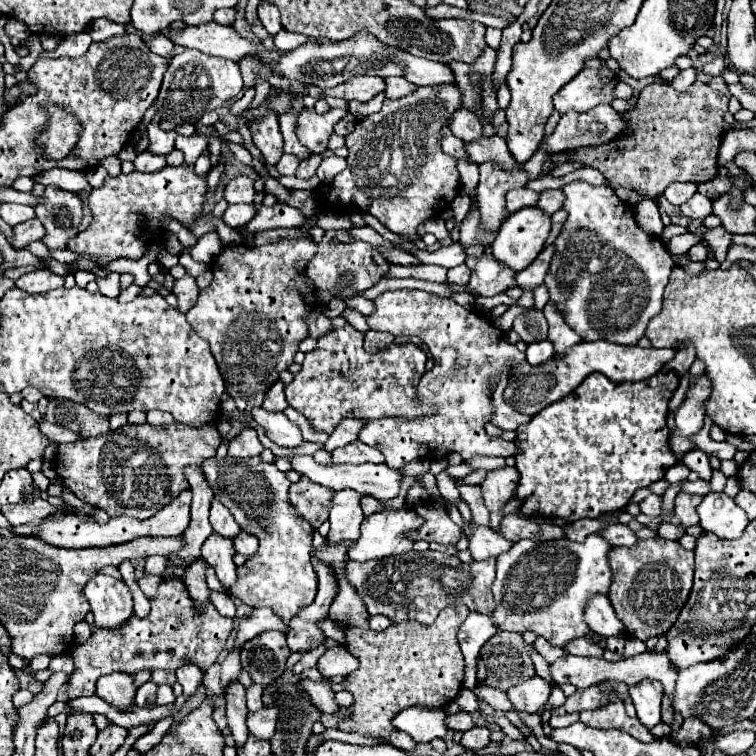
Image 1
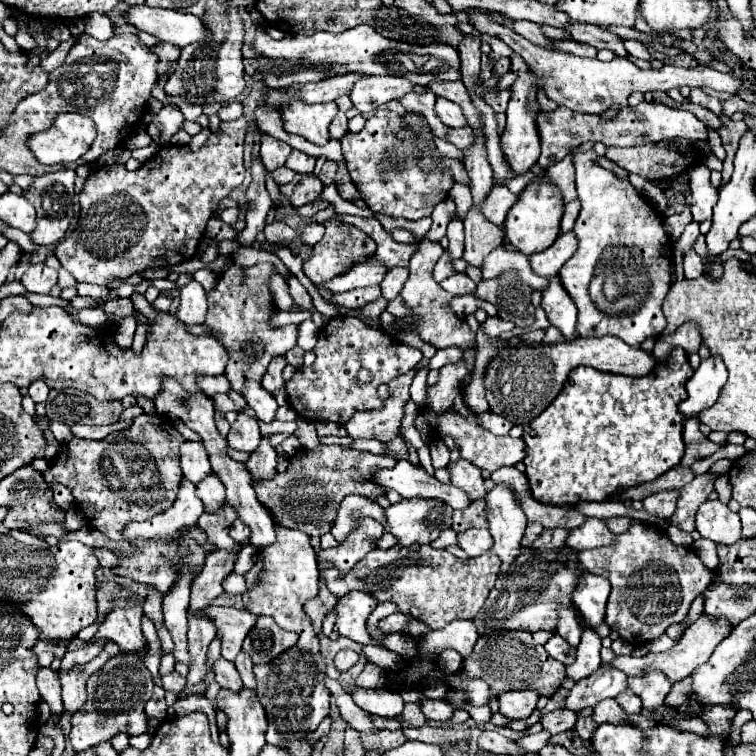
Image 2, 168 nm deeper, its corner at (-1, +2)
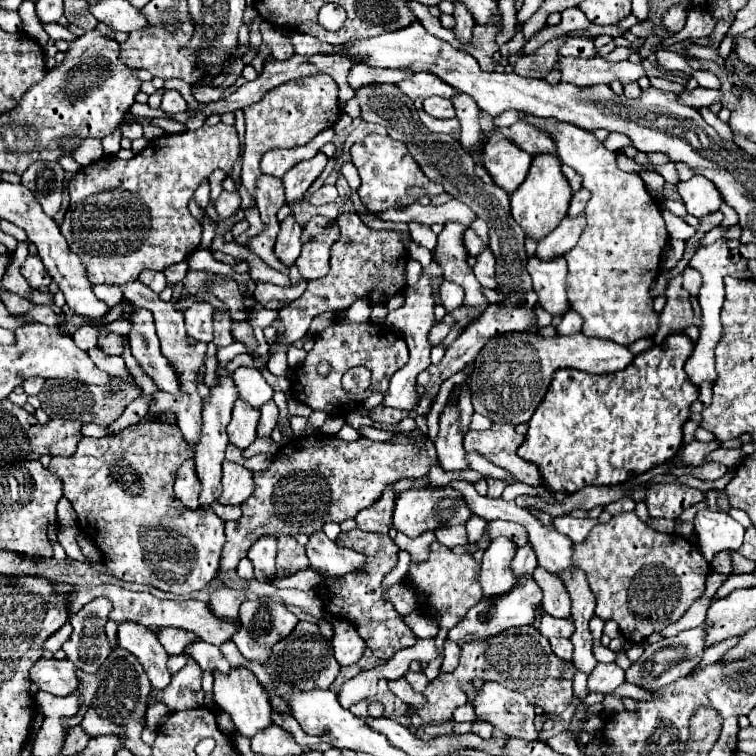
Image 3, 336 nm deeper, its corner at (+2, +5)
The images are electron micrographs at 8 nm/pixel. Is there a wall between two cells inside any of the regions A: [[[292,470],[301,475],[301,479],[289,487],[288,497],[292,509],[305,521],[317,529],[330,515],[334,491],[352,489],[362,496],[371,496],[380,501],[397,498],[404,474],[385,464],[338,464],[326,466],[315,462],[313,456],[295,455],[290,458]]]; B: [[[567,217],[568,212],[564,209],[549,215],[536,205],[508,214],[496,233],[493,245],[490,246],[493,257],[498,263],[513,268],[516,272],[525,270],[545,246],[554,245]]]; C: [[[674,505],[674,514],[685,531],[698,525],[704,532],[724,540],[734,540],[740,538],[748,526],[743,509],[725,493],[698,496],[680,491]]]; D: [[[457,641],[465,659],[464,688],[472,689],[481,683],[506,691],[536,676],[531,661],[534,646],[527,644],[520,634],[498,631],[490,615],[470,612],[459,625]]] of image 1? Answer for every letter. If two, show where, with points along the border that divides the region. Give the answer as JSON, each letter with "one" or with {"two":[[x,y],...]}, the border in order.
{"A":{"two":[[301,475],[306,475],[314,482],[324,485],[333,491]]},"B":{"two":[[552,215],[550,232],[544,241],[545,245]]},"C":{"two":[[704,496],[695,508],[699,518],[698,525]]},"D":{"two":[[498,631],[478,652],[475,661],[475,676],[478,682]]}}

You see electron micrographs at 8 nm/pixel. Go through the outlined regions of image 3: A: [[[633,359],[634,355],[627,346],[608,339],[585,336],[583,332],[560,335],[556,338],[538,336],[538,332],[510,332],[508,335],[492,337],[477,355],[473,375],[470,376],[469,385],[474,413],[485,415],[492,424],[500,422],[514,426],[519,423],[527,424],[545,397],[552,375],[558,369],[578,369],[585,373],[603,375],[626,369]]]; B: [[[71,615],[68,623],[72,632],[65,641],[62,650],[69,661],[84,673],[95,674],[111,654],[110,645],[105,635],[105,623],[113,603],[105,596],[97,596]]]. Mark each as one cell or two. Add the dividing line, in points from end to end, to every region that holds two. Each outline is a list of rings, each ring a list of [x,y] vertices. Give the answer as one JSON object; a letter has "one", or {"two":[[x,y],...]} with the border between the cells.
{"A":"one","B":"one"}

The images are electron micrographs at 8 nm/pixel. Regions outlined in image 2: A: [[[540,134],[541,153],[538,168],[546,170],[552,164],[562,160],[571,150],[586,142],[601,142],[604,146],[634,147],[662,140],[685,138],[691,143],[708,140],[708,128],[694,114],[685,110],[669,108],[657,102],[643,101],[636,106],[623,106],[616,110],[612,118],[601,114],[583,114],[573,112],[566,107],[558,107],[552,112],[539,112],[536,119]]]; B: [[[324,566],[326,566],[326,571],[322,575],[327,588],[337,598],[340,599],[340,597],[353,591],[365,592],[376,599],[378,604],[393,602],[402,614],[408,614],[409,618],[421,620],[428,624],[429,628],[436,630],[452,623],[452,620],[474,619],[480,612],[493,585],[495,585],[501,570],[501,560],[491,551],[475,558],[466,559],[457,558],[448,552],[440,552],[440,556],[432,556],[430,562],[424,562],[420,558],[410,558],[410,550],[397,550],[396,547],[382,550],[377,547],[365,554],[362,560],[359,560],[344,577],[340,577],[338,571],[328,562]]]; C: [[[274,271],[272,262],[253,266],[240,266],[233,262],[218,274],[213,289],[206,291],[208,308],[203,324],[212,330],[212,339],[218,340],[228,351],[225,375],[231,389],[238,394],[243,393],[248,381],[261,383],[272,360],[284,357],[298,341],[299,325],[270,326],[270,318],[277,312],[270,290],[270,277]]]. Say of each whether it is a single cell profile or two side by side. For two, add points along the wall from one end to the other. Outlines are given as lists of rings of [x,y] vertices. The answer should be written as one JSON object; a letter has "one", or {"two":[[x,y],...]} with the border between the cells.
{"A":"one","B":"one","C":"one"}

